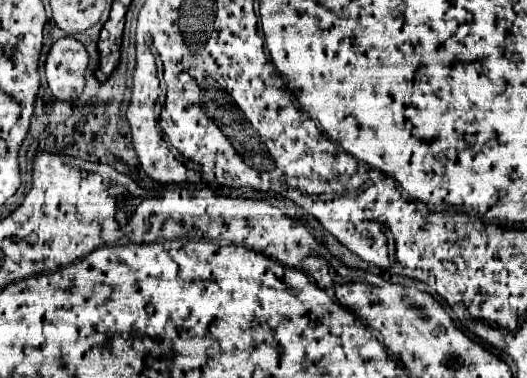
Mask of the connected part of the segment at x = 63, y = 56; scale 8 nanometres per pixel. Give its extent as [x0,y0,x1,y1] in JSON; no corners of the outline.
[47,37,89,101]

